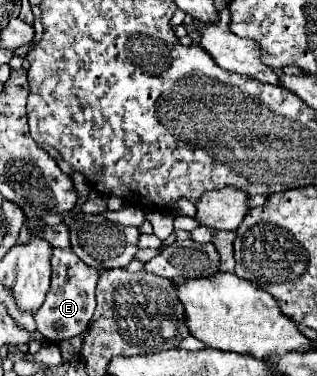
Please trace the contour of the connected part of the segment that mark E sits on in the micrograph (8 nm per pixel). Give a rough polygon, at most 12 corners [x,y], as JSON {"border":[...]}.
{"border":[[52,252],[50,290],[34,318],[48,342],[82,334],[98,270]]}

